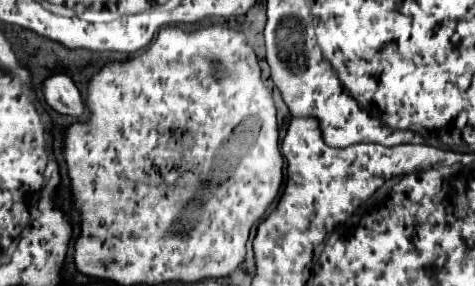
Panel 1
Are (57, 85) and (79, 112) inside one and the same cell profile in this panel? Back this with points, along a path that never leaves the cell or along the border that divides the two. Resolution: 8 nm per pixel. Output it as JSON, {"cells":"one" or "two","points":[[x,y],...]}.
{"cells":"one","points":[[67,98]]}

